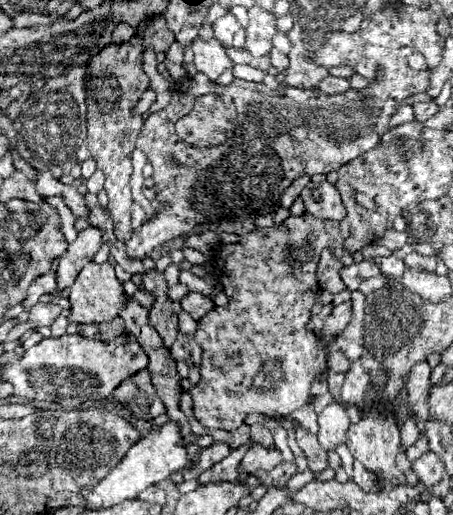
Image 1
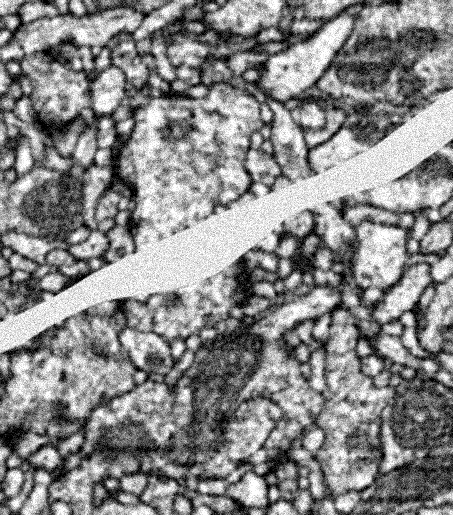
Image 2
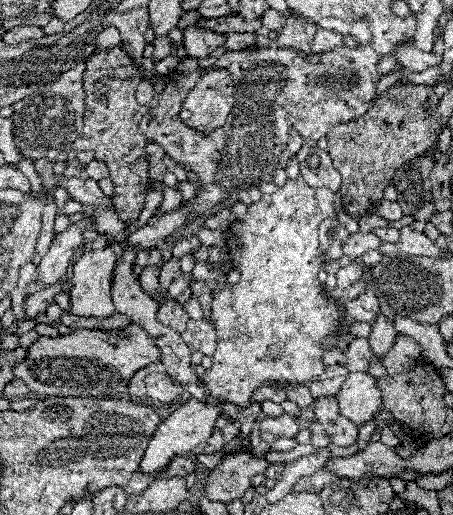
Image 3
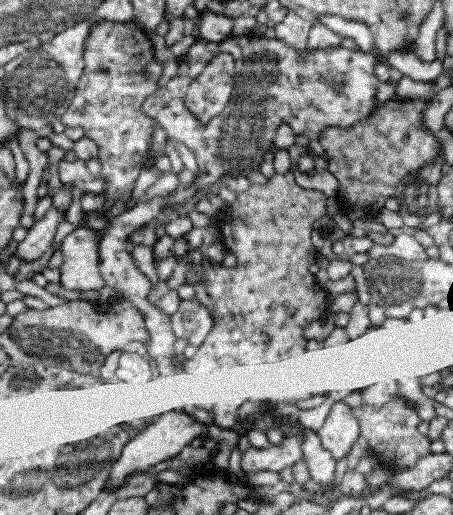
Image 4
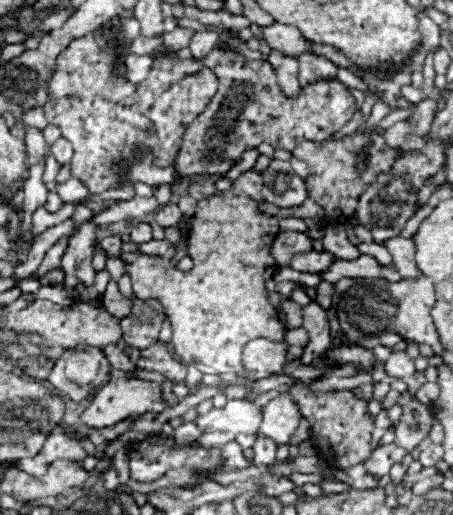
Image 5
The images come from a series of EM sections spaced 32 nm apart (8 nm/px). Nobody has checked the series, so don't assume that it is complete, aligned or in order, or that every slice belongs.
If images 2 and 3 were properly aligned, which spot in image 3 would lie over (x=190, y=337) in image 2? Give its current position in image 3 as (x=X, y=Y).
(x=283, y=184)

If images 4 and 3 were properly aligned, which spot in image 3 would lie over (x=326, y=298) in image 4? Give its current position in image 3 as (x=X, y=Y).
(x=338, y=308)

